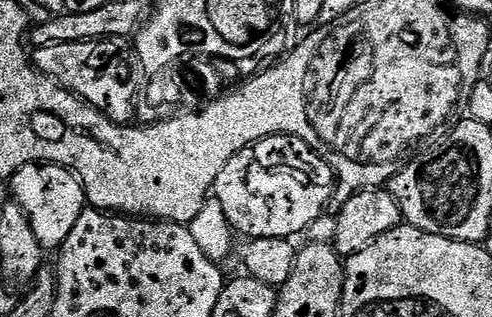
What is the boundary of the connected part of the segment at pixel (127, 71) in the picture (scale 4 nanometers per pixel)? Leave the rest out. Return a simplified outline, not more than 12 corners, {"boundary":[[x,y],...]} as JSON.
{"boundary":[[126,38],[42,45],[37,72],[117,125],[142,92]]}

